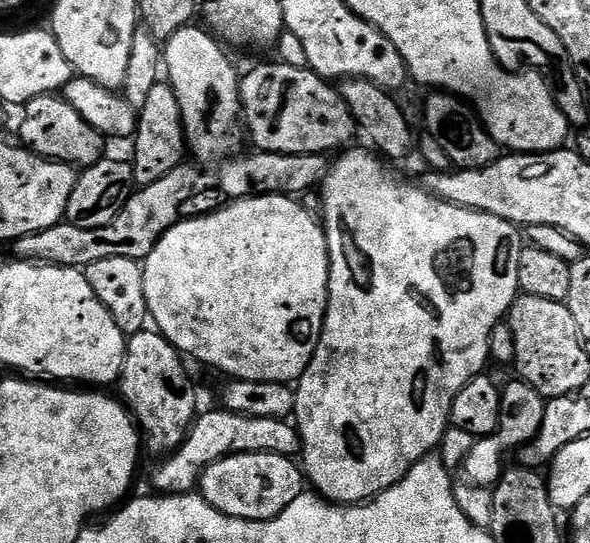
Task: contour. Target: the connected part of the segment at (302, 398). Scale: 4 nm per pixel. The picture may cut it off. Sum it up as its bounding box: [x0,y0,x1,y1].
[293,147,524,505]

